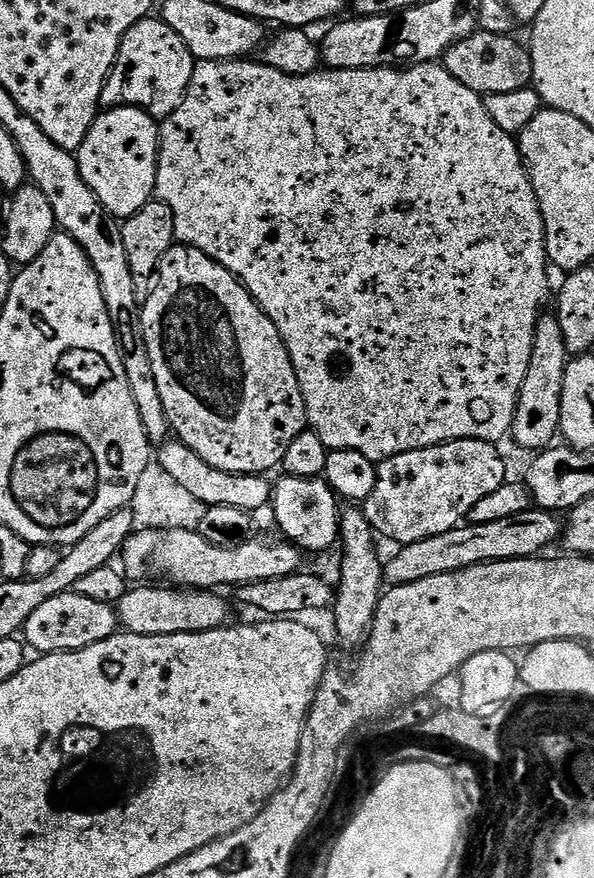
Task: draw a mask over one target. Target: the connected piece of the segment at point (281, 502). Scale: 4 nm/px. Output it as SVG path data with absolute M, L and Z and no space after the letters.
M287 474L281 477L280 481L275 481L270 501L270 512L276 515L276 524L284 535L281 537L305 553L324 552L327 548L335 549L340 538L342 508L331 486L322 478L311 480Z

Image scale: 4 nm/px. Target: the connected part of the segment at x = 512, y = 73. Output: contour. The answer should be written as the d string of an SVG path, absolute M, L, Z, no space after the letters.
M479 30L471 32L444 53L444 69L454 78L458 78L462 86L470 86L470 90L483 97L490 94L510 94L510 90L522 90L532 82L532 56L527 47L523 43L519 44L516 39L515 35L499 36Z

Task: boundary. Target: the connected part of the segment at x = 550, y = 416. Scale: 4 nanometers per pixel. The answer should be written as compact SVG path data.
M541 315L536 323L534 350L530 354L530 370L526 370L526 382L522 382L516 413L512 419L511 439L518 446L529 450L543 450L557 439L560 431L560 407L562 406L562 382L566 378L566 366L570 353L562 338L562 326L555 315Z

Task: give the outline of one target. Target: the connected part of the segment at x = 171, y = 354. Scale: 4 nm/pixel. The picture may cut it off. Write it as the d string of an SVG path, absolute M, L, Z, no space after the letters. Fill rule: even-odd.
M177 243L162 258L158 269L158 279L151 285L140 310L140 326L144 329L146 350L150 354L150 366L154 366L154 382L158 382L158 394L162 394L162 406L168 415L171 431L175 433L180 443L194 450L194 454L198 454L206 462L210 462L210 466L223 472L268 474L271 473L271 468L279 469L284 463L290 442L294 442L298 434L305 432L308 415L302 398L302 390L298 386L298 374L294 374L294 366L278 334L278 326L270 322L270 318L257 306L256 299L247 292L239 278L230 274L230 270L226 270L206 254L202 254L202 250Z

